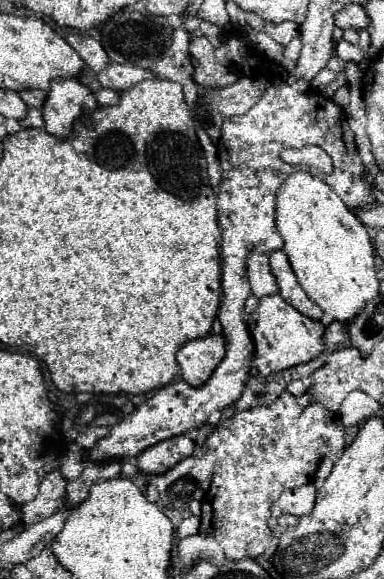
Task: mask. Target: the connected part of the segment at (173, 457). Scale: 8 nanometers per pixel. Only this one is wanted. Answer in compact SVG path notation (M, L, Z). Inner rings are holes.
M174 437L172 441L158 443L148 447L136 457L136 467L146 475L160 475L166 473L178 459L190 455L194 443L190 437Z

